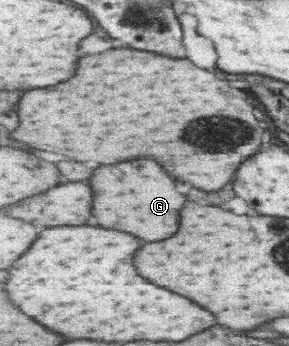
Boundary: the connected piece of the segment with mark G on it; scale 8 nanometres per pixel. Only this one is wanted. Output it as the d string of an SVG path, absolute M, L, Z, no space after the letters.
M132 160L102 166L92 176L92 188L94 188L94 216L100 226L138 232L134 236L148 242L172 238L180 228L180 210L188 202L186 196L178 192L176 180L170 174L166 174L156 160Z

